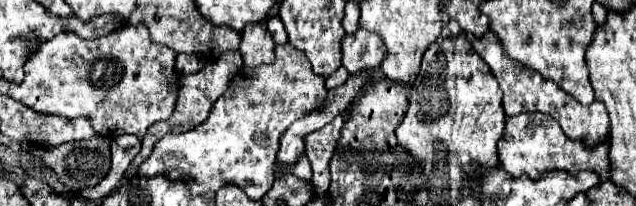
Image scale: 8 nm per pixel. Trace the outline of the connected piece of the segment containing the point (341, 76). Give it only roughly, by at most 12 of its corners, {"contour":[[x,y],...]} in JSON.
{"contour":[[340,67],[326,79],[326,87],[342,85],[348,79],[346,67]]}

